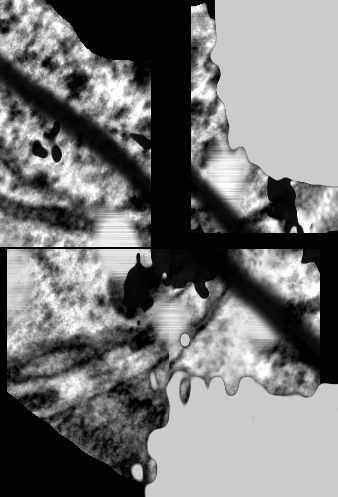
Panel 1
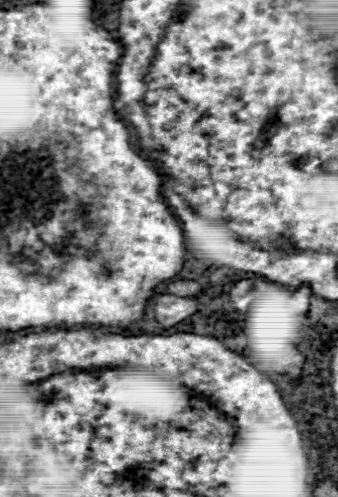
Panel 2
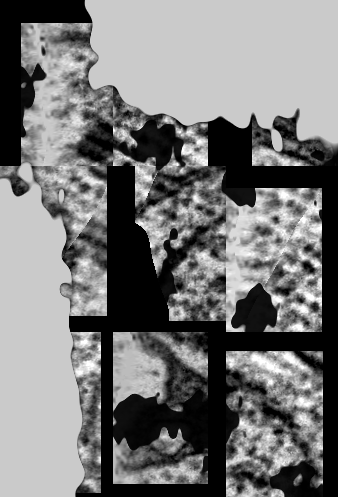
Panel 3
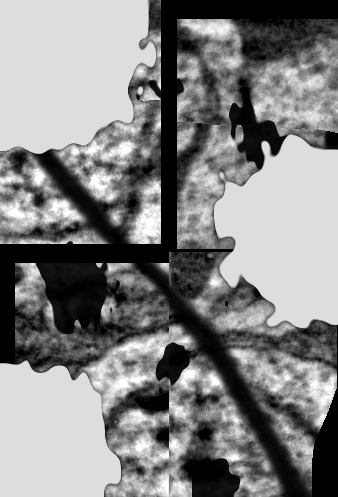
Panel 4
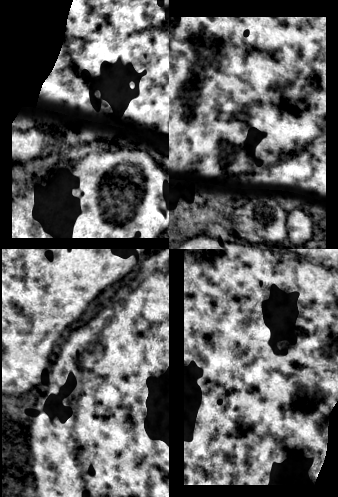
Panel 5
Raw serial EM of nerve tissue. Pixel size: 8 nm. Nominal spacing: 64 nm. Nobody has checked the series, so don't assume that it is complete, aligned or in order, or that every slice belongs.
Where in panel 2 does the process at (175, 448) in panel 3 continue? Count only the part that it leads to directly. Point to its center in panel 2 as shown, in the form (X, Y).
(169, 310)

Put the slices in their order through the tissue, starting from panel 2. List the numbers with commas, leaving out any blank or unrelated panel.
2, 3, 4, 5, 1

